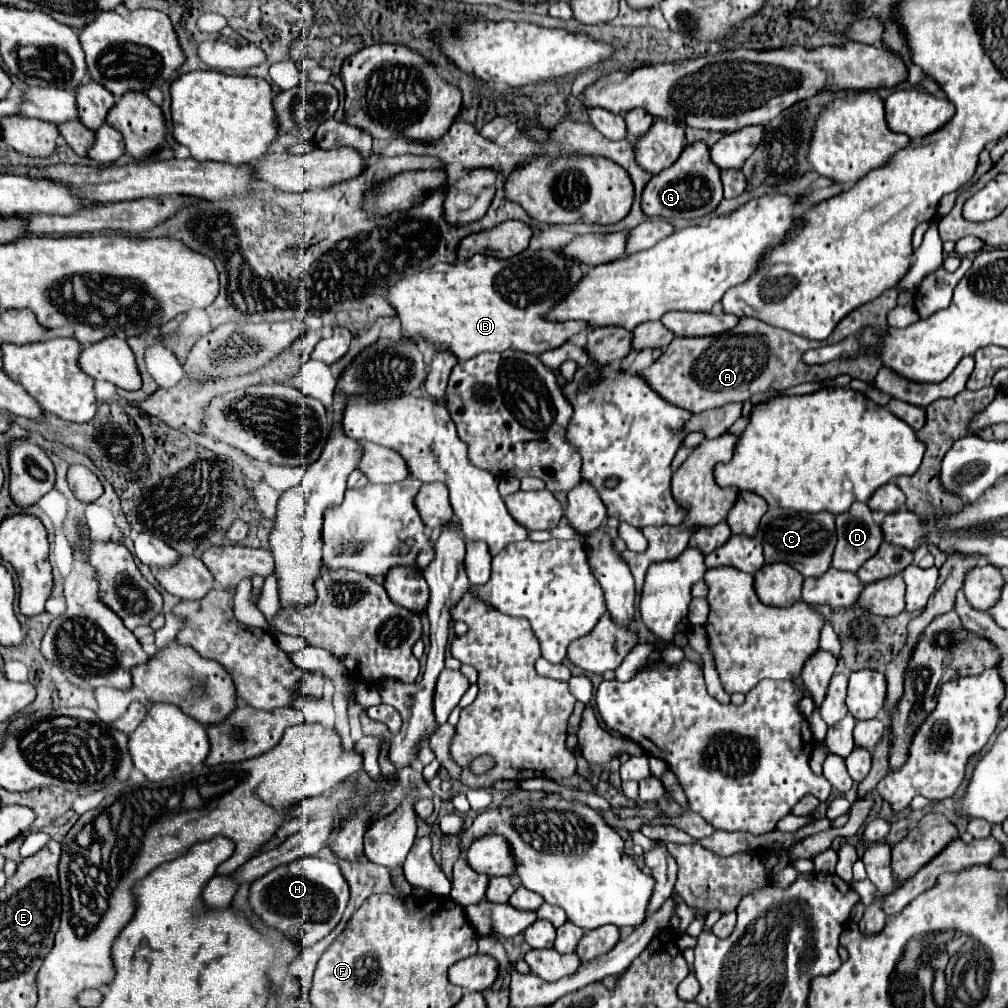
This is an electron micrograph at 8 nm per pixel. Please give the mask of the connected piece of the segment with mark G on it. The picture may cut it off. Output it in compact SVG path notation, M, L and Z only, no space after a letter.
M695 142L689 144L683 150L683 156L679 160L655 174L649 182L647 188L643 190L643 200L641 208L647 216L659 216L659 218L701 218L711 214L717 204L723 198L723 188L721 188L721 178L719 178L719 168L709 158L709 148L705 142Z

